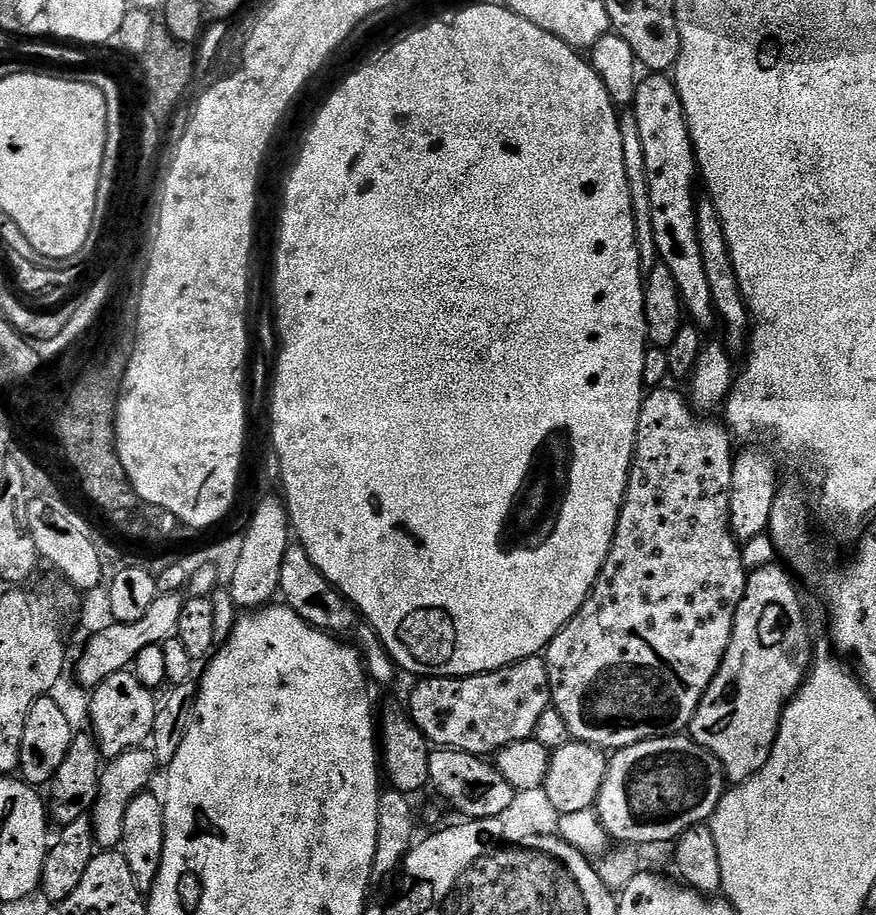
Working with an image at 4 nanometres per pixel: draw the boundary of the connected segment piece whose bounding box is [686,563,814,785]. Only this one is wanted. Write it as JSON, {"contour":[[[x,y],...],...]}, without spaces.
{"contour":[[[775,563],[763,564],[748,572],[748,581],[734,614],[730,646],[686,729],[691,740],[719,762],[725,777],[733,785],[743,784],[766,766],[780,729],[780,720],[784,717],[784,708],[802,687],[808,669],[814,663],[814,644],[808,641],[800,600],[788,581],[789,573],[783,567],[776,567]]]}

